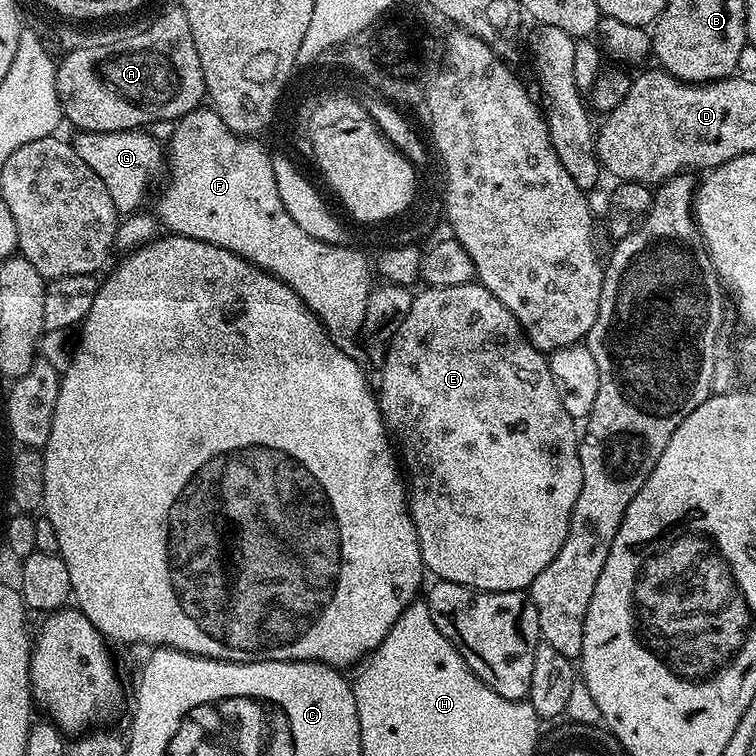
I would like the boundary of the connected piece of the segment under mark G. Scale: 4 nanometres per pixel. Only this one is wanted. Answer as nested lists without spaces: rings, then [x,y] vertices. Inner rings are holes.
[[[133,130],[130,132],[81,132],[77,131],[75,133],[76,137],[71,137],[70,143],[73,148],[75,148],[77,154],[82,158],[82,162],[86,162],[86,166],[90,166],[90,170],[94,170],[94,174],[98,174],[98,178],[102,178],[103,184],[106,186],[106,190],[110,193],[110,199],[114,202],[114,206],[116,207],[117,213],[120,214],[132,214],[137,211],[141,207],[140,204],[144,200],[144,195],[148,192],[148,183],[151,182],[152,179],[155,178],[156,175],[161,175],[162,169],[166,164],[166,152],[162,147],[161,141],[156,140],[153,137],[147,135],[144,130]]]

